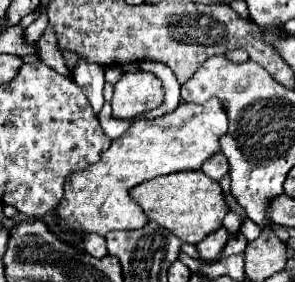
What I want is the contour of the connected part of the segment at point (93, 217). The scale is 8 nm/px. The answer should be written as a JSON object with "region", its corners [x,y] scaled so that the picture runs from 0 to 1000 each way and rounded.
{"region":[[[708,351],[688,372],[654,372],[654,365],[614,365],[586,401],[532,415],[532,422],[464,422],[403,493],[376,507],[363,535],[349,535],[342,564],[295,592],[288,606],[261,606],[220,642],[220,691],[200,713],[200,741],[186,741],[193,791],[207,812],[254,826],[261,840],[281,826],[329,826],[329,833],[363,833],[369,819],[451,819],[478,812],[502,791],[502,777],[481,738],[444,706],[437,670],[525,635],[539,621],[573,621],[600,606],[647,606],[647,599],[681,599],[688,571],[708,564],[742,535],[742,493],[749,479],[769,472],[769,401],[749,379],[736,351]]]}

